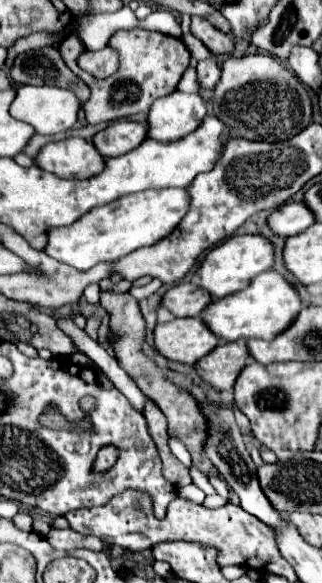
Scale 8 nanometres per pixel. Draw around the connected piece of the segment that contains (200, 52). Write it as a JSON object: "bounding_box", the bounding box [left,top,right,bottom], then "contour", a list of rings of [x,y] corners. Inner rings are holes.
{"bounding_box":[182,34,214,60],"contour":[[[186,34],[184,38],[182,38],[182,42],[186,42],[186,48],[190,50],[190,54],[196,58],[196,60],[204,60],[204,58],[210,58],[210,56],[214,56],[196,36],[192,36],[192,34]]]}

